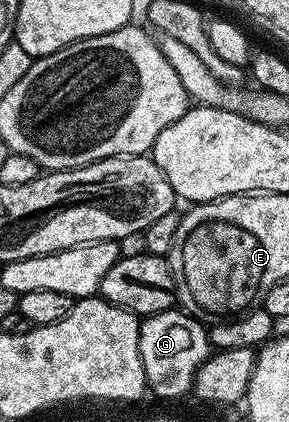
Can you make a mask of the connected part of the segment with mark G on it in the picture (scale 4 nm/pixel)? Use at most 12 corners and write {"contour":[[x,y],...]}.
{"contour":[[181,308],[148,315],[139,332],[148,389],[192,391],[209,330]]}

